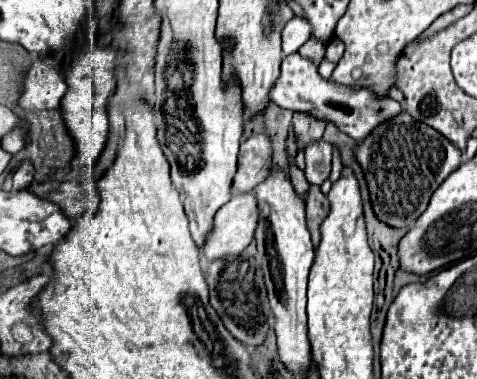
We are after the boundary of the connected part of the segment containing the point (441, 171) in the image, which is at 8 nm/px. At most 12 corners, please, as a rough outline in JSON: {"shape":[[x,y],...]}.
{"shape":[[405,110],[355,148],[375,216],[413,226],[461,164]]}

